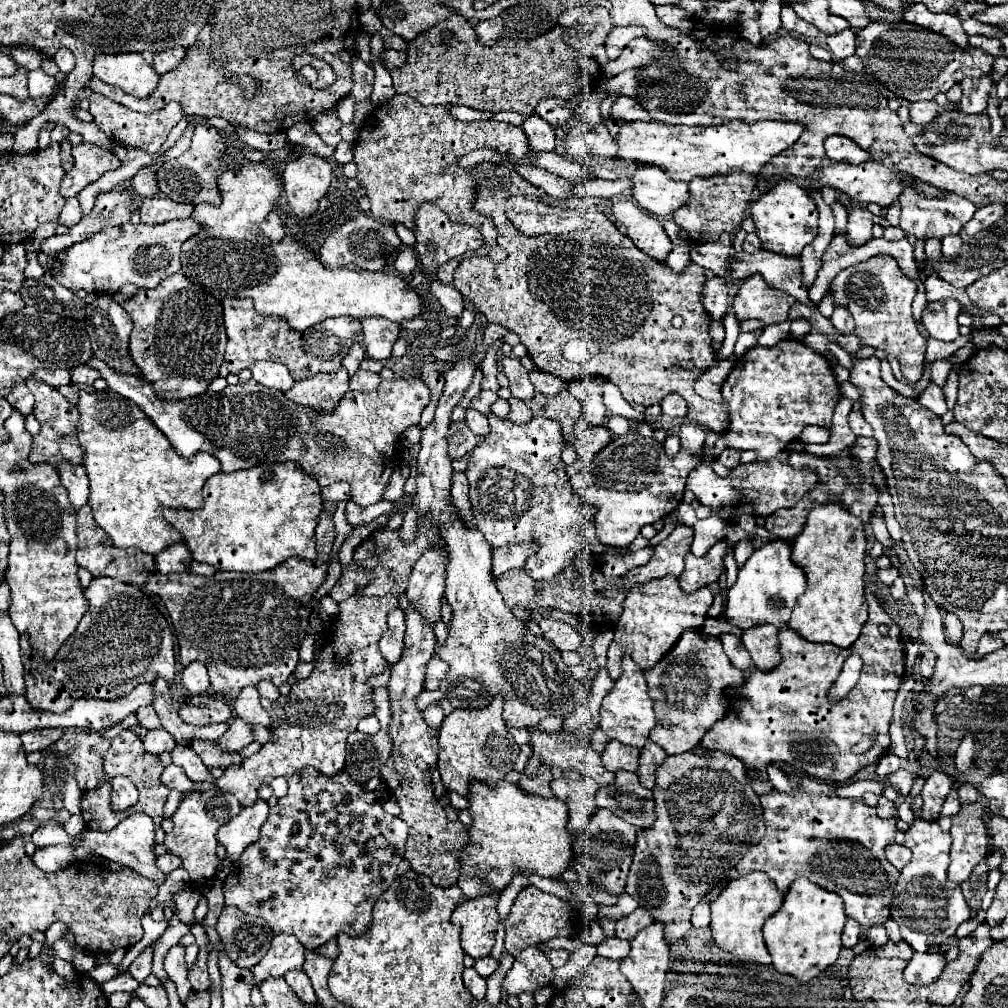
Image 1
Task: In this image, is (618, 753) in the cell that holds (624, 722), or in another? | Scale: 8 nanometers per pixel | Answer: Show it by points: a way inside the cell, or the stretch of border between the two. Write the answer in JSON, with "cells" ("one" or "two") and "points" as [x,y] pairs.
{"cells":"two","points":[[612,739],[617,739],[620,743],[626,744],[627,746],[633,748],[638,748],[640,751]]}

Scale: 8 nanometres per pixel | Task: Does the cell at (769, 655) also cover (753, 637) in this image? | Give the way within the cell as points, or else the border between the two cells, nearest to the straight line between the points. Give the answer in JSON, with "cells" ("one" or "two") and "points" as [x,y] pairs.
{"cells":"one","points":[[761,646]]}

